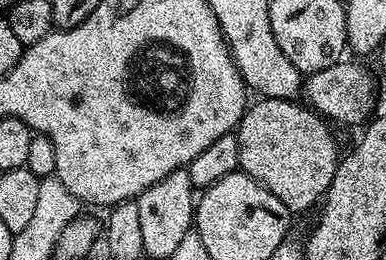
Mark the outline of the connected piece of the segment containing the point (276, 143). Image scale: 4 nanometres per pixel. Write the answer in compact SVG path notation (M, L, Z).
M257 99L245 111L234 132L238 146L238 158L240 159L239 171L245 172L247 176L254 178L266 190L270 190L270 194L274 194L274 198L278 198L278 202L286 205L289 212L299 214L299 212L306 211L307 208L314 207L313 209L315 209L321 203L328 187L331 186L340 161L336 140L332 137L332 132L328 127L330 124L327 119L295 99Z

